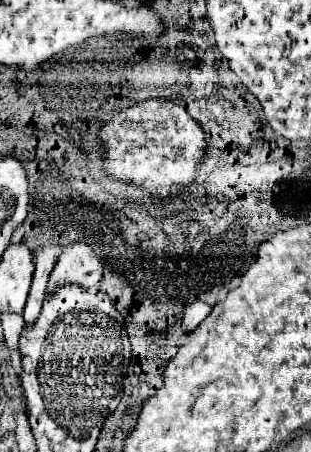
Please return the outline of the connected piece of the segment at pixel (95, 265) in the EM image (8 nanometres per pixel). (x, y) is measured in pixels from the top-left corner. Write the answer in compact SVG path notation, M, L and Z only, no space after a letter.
M70 244L62 252L50 274L48 292L52 292L56 286L66 284L94 288L98 286L100 278L102 278L102 262L94 254L94 250L88 244Z

